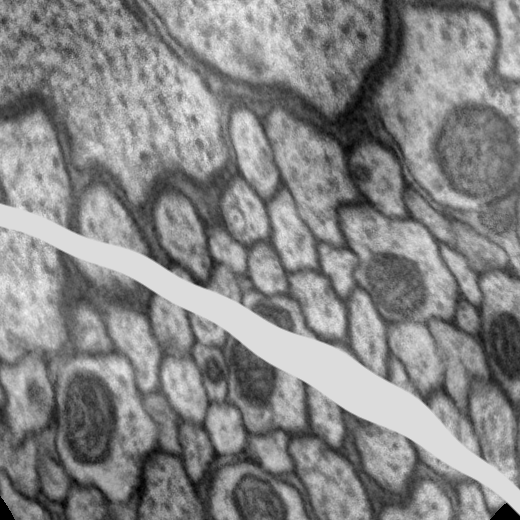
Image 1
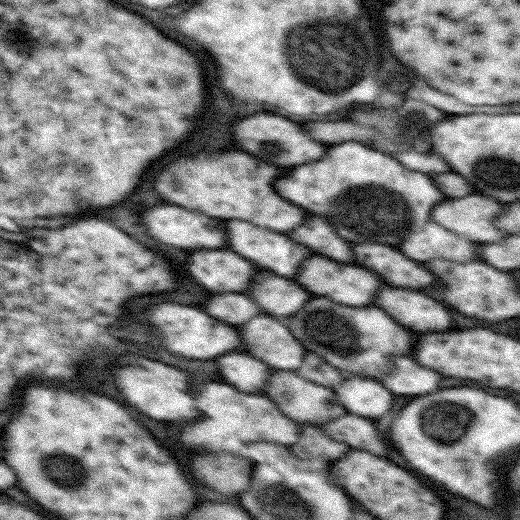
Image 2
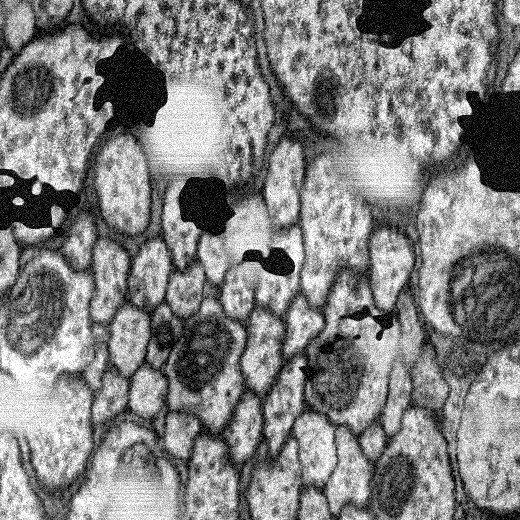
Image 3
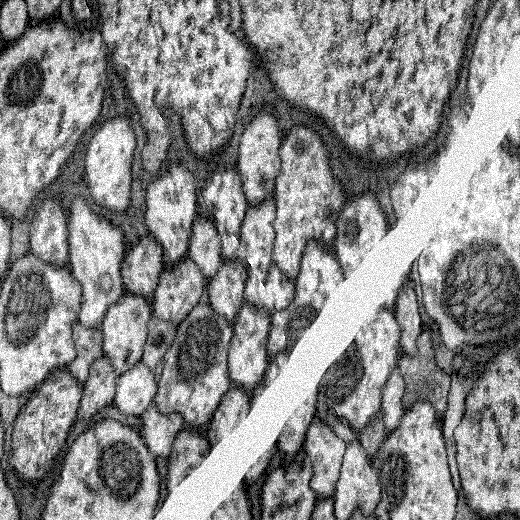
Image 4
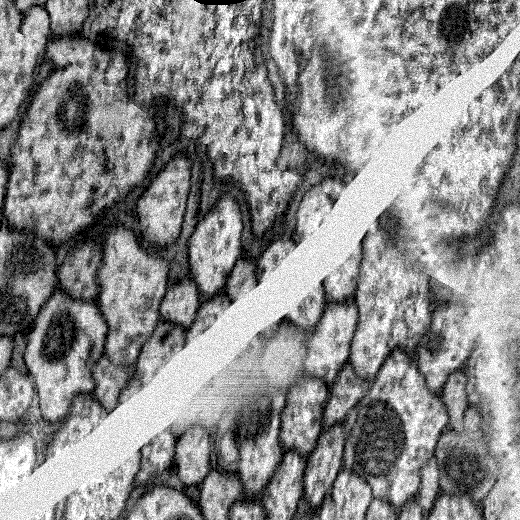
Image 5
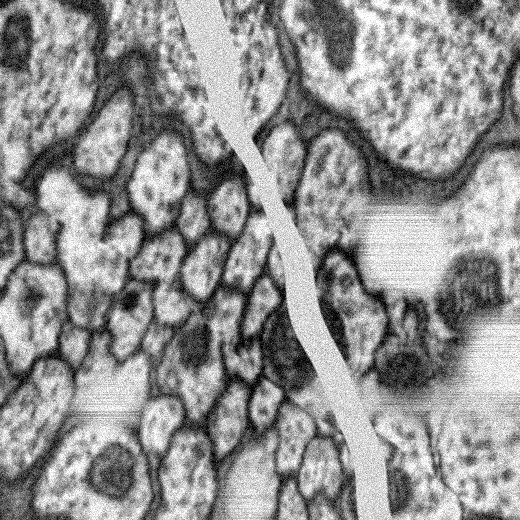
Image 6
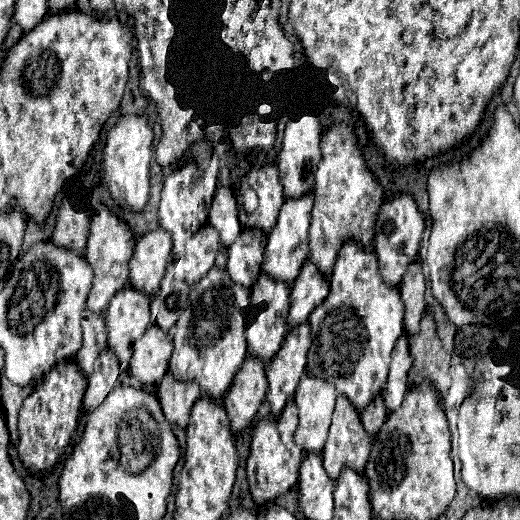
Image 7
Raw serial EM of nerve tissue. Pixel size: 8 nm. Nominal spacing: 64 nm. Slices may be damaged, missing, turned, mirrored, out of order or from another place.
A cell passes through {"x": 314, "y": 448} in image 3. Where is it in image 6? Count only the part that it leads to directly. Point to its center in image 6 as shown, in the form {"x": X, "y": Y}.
{"x": 295, "y": 426}

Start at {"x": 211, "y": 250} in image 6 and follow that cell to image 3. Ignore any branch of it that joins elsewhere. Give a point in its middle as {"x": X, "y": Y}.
{"x": 236, "y": 296}

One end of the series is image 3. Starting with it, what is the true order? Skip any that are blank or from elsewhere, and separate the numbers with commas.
3, 1, 7, 4, 2, 5, 6

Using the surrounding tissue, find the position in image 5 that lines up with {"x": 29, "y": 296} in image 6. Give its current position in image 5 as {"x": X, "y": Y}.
{"x": 61, "y": 331}

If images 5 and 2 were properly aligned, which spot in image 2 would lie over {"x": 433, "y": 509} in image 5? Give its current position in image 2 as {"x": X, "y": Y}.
{"x": 445, "y": 161}

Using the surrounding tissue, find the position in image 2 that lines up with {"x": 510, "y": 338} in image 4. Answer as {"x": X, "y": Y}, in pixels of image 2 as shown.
{"x": 379, "y": 34}

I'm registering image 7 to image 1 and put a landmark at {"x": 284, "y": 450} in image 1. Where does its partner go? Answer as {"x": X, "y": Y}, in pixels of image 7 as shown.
{"x": 189, "y": 405}

